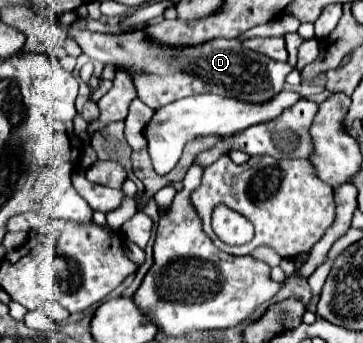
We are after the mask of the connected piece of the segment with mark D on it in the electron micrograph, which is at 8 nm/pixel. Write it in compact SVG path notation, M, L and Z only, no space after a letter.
M71 26L69 28L69 34L73 40L77 40L77 44L81 46L81 50L93 50L93 56L89 58L95 58L103 64L113 64L113 66L123 66L123 68L131 68L133 76L135 76L135 88L137 88L137 98L143 100L149 108L159 108L159 106L165 106L169 102L175 102L179 98L185 98L185 96L193 96L193 94L221 94L221 96L231 96L235 100L249 100L251 104L263 104L263 100L271 100L271 96L277 96L283 86L285 86L285 78L291 70L301 71L307 64L315 61L319 56L319 43L317 38L311 38L302 43L298 50L298 61L293 68L291 64L287 62L277 62L277 60L271 60L263 54L257 54L253 50L247 50L243 48L243 44L239 40L213 40L213 42L207 42L207 44L201 44L201 46L193 46L193 48L181 48L179 52L171 54L171 56L165 56L163 60L159 60L155 64L155 46L157 44L151 44L147 42L141 32L131 32L131 34L119 34L119 36L107 36L107 34L91 34L91 32L79 32Z

